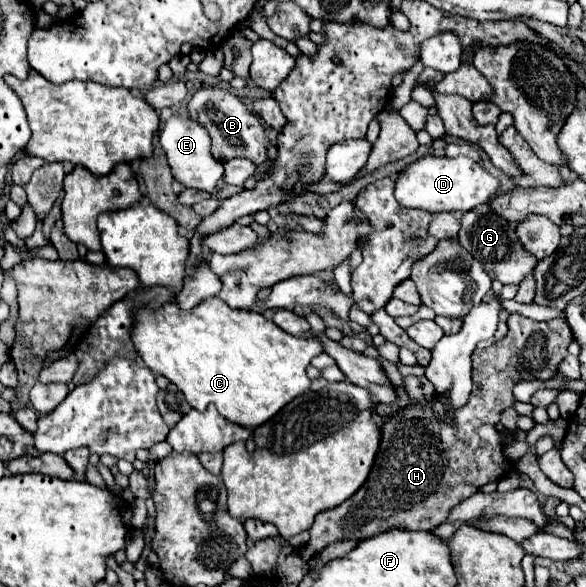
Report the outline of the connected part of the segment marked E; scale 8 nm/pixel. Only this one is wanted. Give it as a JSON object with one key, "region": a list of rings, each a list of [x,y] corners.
{"region":[[[174,114],[164,124],[164,130],[160,134],[160,146],[166,152],[168,166],[176,182],[180,182],[184,188],[204,190],[210,194],[216,192],[216,182],[222,180],[222,162],[212,158],[210,136],[204,128],[200,128],[200,124],[194,124],[194,120],[190,120],[188,116]]]}

